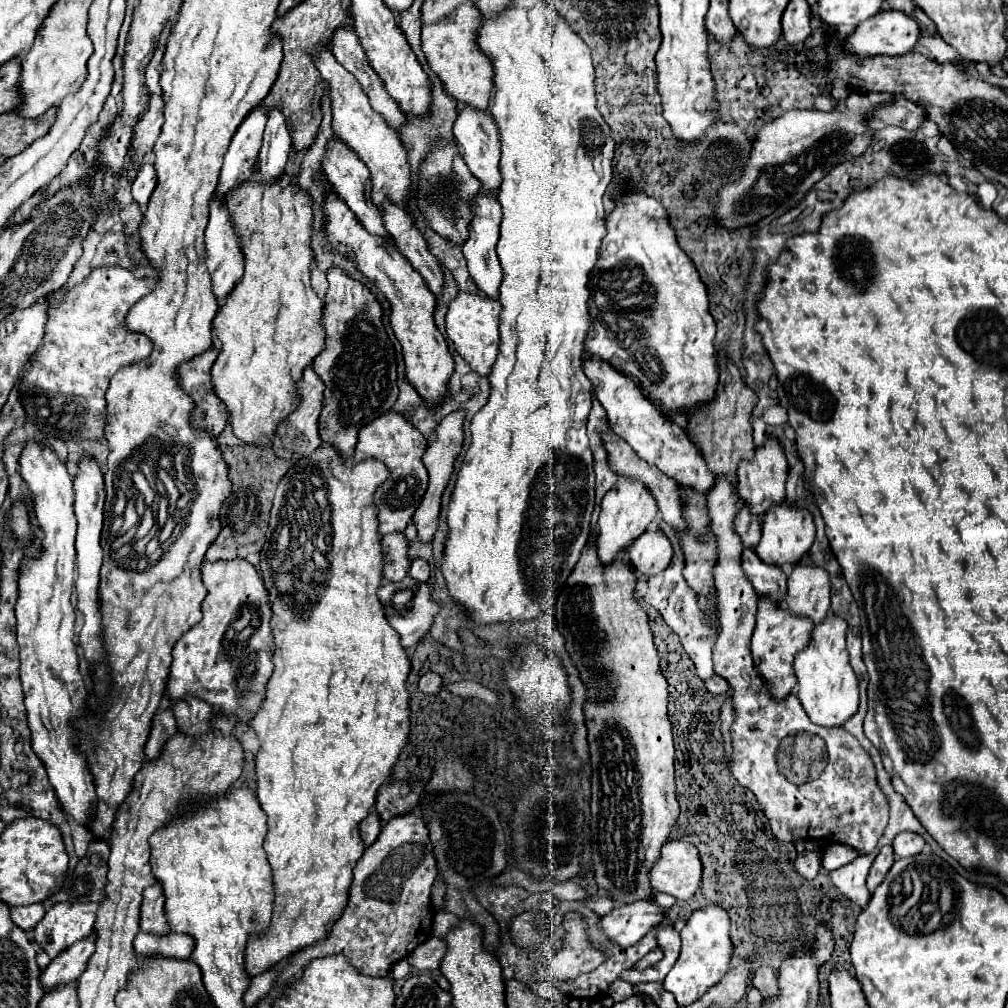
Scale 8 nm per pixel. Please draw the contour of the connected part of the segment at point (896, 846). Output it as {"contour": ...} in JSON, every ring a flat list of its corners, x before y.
{"contour":[[901,832,893,840,893,850,895,850,897,858,915,856,923,850,923,846,925,846,925,840,919,834,911,834,911,832]]}

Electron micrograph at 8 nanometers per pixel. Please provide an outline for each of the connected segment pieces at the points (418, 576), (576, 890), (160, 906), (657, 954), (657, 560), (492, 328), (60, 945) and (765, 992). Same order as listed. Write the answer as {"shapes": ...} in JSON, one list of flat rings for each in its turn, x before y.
{"shapes":[[[415,558,413,564,411,564,411,568,409,568,409,576,415,578,415,580,419,580,419,582,427,582,429,576,431,576,429,564,425,560,421,560,421,558]],[[565,882,565,884,555,884,555,886,549,886,549,890,559,896,561,900,587,900,591,898,587,894,587,890,583,890,579,884,575,882]],[[155,882,145,890,145,898,141,906,141,930,157,936,171,932,165,918,165,894,159,882]],[[655,948,655,950,651,950,651,952,649,952,645,958,641,958,641,962,637,962,637,964,635,964,635,968,645,970,645,968,649,968,649,966,657,964,661,958,663,958,663,952,661,952,659,948]],[[651,528,631,544,627,554,637,578,647,580,669,566,673,548,661,530]],[[459,292,451,302,449,310,445,316,445,330,447,336,451,338,457,354,477,372,479,376,489,376,491,366,497,358,497,344,499,344,499,314,501,314,501,304,497,300,489,300,479,294,467,294]],[[97,902,53,904,41,922,37,922,33,928,33,938,49,958,55,958,61,950,87,938,93,932,97,910]],[[759,966,759,968,755,970,755,976,753,976,751,984,761,992,763,998,773,998,773,996,777,994,775,970,771,970,769,966]]]}

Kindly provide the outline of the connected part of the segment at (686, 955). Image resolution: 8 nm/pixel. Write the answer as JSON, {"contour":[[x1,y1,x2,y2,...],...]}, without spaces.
{"contour":[[715,904,695,910,691,918,687,920,685,928,681,930,681,940,683,940,681,954,675,966,671,968,671,972,667,974,667,978,663,980,663,988,675,996,679,1006,687,1006,699,1000,729,970,729,960,733,954,733,944,729,938,729,924,731,922,729,922,727,912]]}

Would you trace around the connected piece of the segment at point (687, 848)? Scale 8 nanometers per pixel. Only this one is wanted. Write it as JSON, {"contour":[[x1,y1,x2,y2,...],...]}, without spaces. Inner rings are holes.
{"contour":[[667,842,661,848,661,858,649,872,649,882,657,892,689,900,701,886,701,868,699,852,693,844]]}

